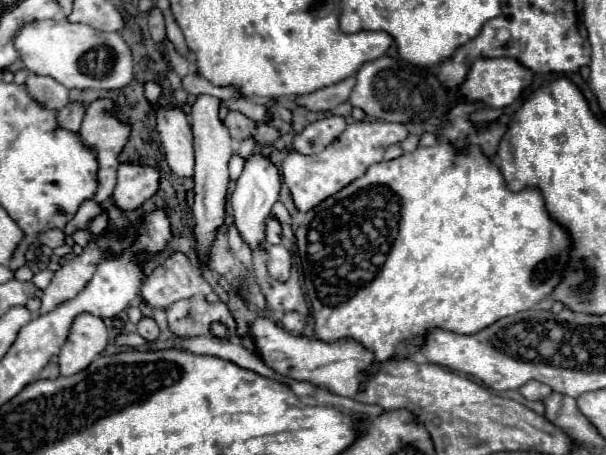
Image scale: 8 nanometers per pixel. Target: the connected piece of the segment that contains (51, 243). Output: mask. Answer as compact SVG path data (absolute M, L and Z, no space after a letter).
M53 228L53 230L45 230L45 232L39 234L39 242L45 244L45 246L49 246L49 248L57 248L57 246L61 246L63 240L65 240L65 234L63 234L63 230L57 230L57 228Z

